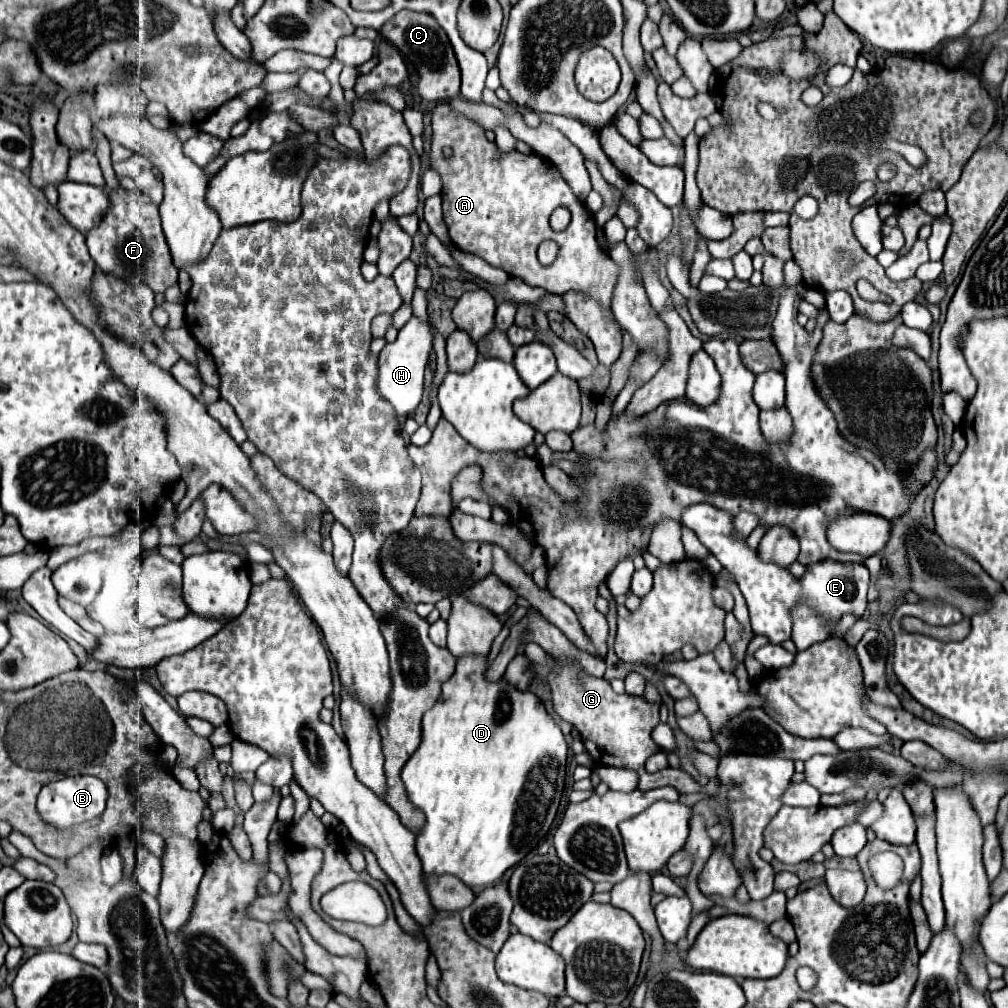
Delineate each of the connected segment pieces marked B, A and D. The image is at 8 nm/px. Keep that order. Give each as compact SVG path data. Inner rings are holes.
M92 775L66 777L42 787L42 791L38 793L36 811L42 817L42 821L52 823L56 829L70 829L74 825L80 825L88 819L98 817L106 807L106 795L108 795L106 785L98 777L92 777Z
M438 103L432 109L430 167L442 177L444 221L458 249L482 257L492 267L504 269L510 277L518 277L530 287L542 287L558 295L576 289L610 307L618 265L598 249L594 215L570 193L570 187L550 161L516 150L501 154L476 121L454 113L448 103ZM442 147L452 147L452 159L442 157ZM556 207L566 207L572 213L570 225L560 233L552 231L548 223ZM544 239L554 239L560 245L558 259L548 267L540 265L536 257L536 247Z
M462 657L462 661L456 661L454 675L442 683L442 693L438 697L440 701L436 701L436 705L422 717L422 741L402 769L402 781L406 785L408 799L418 809L422 809L426 815L426 825L422 827L422 831L416 837L416 853L422 861L424 873L428 873L428 875L450 873L450 875L456 875L458 879L462 879L468 887L488 887L488 885L500 881L506 869L510 869L512 865L522 861L526 857L526 853L530 853L534 847L538 847L538 843L544 839L544 835L548 833L548 829L556 817L560 797L564 791L564 777L566 777L564 769L566 769L566 753L568 753L566 739L564 739L562 731L558 729L558 725L554 723L554 719L546 713L544 703L530 691L514 689L514 685L510 685L504 679L488 681L486 669L488 669L486 657Z

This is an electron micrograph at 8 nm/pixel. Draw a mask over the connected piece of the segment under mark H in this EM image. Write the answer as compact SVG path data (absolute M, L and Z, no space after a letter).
M412 315L412 319L398 331L398 339L394 343L386 343L378 357L380 367L380 379L378 379L378 391L380 395L396 409L398 417L410 415L424 391L424 369L432 351L432 325L428 321L422 321Z

